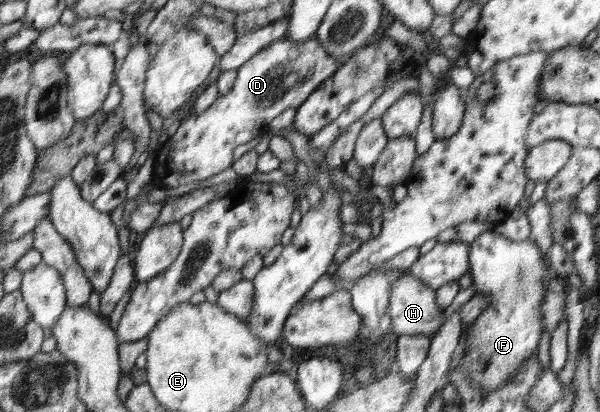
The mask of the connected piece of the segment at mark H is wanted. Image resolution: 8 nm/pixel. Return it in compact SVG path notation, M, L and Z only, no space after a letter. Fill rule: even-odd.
M410 272L403 274L390 291L388 314L392 319L393 331L398 335L426 335L432 338L444 324L445 313L441 312L436 303L436 290L419 281Z

